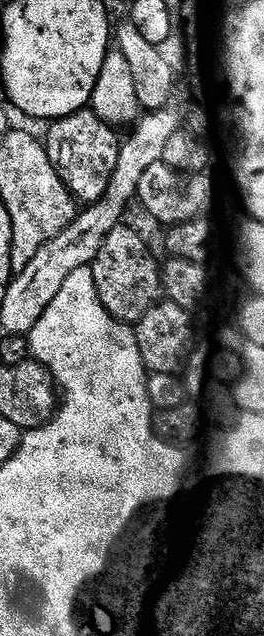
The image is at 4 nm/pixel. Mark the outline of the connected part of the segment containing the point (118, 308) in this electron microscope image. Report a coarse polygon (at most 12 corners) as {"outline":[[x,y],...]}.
{"outline":[[120,223],[87,265],[100,303],[123,319],[161,291],[158,262]]}

